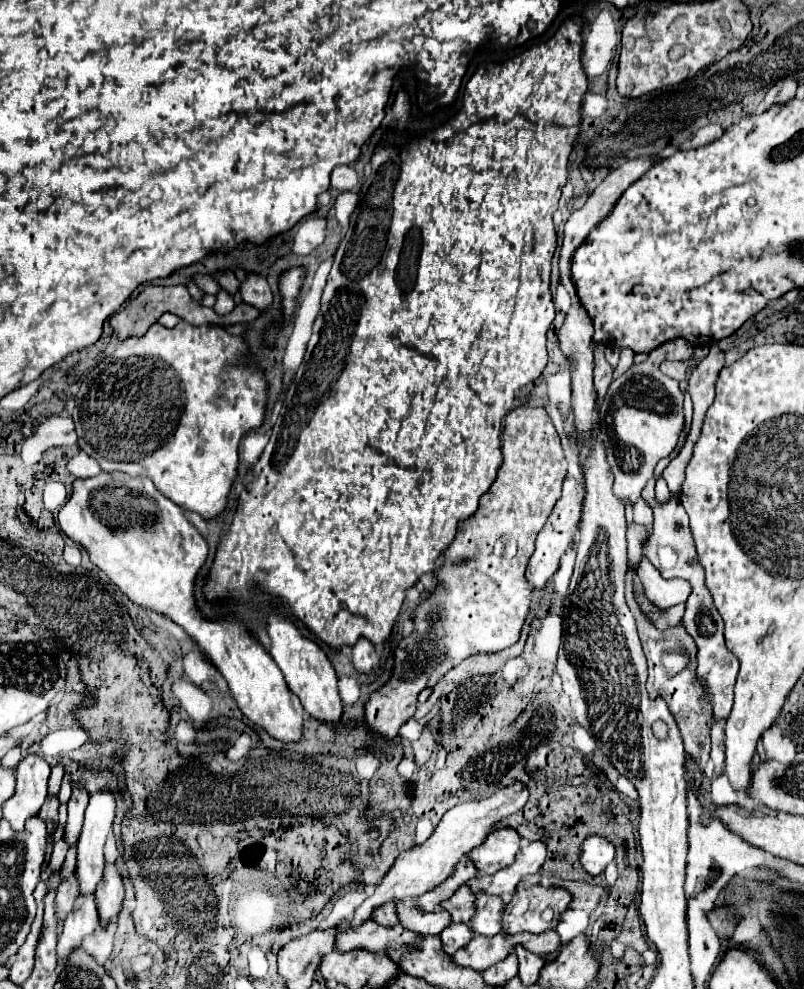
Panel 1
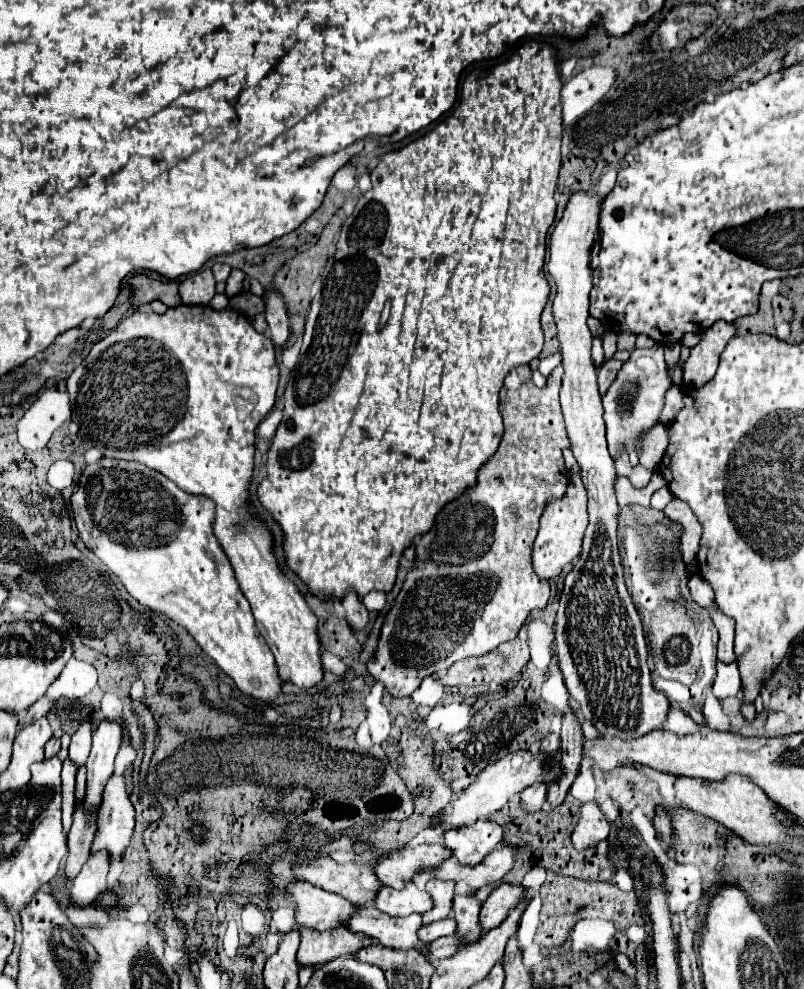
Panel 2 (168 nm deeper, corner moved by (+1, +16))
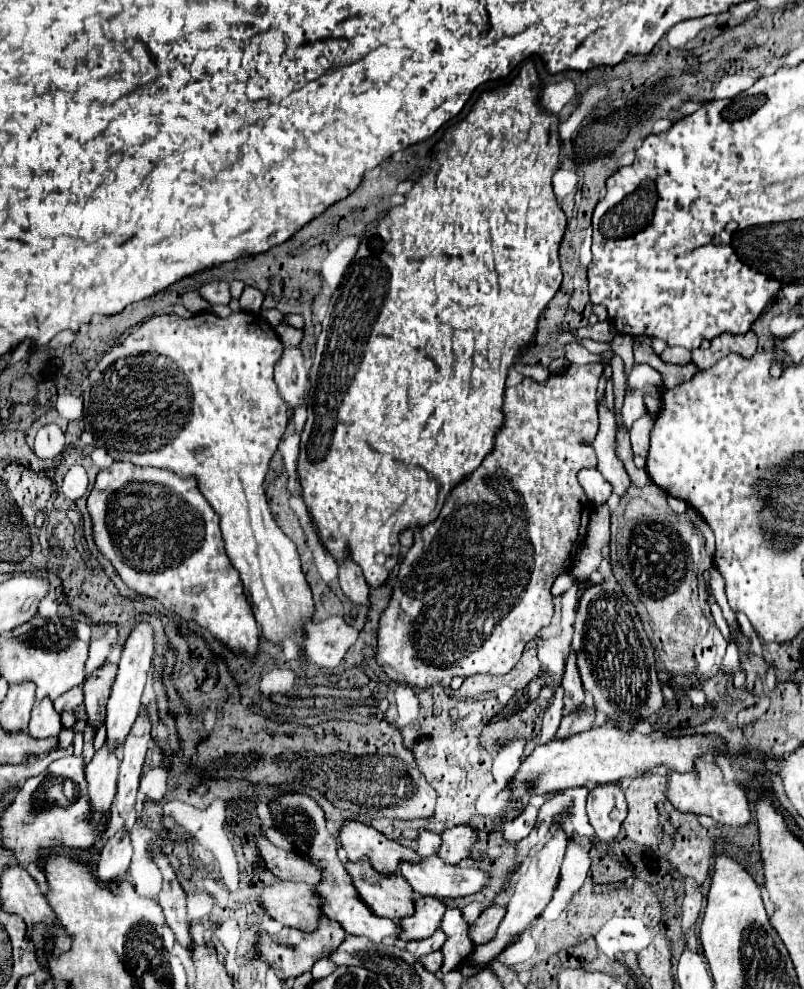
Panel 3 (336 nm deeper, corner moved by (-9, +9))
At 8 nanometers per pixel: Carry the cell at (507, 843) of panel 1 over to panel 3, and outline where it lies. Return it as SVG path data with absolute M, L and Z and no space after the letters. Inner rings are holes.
M457 825L441 833L441 847L437 855L447 865L459 865L459 861L467 859L467 849L477 841L477 831L467 825Z

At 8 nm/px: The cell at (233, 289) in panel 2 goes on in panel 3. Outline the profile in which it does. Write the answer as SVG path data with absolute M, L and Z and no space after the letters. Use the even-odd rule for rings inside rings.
M245 287L239 303L241 303L241 309L243 309L245 313L247 313L247 311L249 311L249 313L259 313L263 299L265 299L265 295L263 295L259 289Z

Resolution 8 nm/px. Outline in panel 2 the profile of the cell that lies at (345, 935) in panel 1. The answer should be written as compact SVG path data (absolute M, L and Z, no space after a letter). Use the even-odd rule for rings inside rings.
M309 882L289 884L287 894L297 902L297 922L319 932L329 928L345 928L345 920L349 920L349 916L353 916L359 908L343 896L325 892Z

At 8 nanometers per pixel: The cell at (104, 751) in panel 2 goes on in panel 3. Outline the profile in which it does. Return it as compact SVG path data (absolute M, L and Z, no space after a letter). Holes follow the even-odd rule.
M137 623L133 631L129 633L125 645L123 645L123 655L119 661L119 671L115 677L115 683L111 687L111 697L107 703L107 745L113 749L119 749L131 731L131 725L137 719L139 707L141 707L141 695L143 687L147 683L147 673L151 667L151 657L153 657L153 629L149 623Z

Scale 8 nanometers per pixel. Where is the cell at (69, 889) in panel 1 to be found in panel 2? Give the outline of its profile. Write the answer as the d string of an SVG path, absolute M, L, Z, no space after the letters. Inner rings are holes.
M83 806L75 810L73 826L67 836L67 862L65 862L65 878L73 880L77 872L89 858L89 848L95 834L95 818L87 818Z

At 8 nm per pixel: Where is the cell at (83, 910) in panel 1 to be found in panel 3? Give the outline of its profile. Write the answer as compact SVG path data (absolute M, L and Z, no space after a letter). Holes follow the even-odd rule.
M121 827L101 847L99 863L97 863L97 877L101 881L113 881L115 877L125 875L131 863L131 855L133 855L133 847L129 839L129 831Z

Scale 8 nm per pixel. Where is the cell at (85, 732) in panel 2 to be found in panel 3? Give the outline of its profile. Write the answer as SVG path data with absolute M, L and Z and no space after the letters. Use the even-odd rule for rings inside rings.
M105 661L83 683L87 721L93 723L95 729L105 719L105 705L107 705L107 699L109 699L109 693L111 693L111 685L113 685L113 679L115 679L115 671L117 671L117 663Z

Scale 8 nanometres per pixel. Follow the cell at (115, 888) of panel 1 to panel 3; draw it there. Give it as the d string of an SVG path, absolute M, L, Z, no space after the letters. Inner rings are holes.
M143 707L139 713L139 719L135 719L135 723L123 743L123 749L121 749L121 767L119 767L115 809L125 819L127 827L133 827L137 821L135 797L137 797L141 767L145 761L149 741L151 741L151 723L147 717L147 709Z

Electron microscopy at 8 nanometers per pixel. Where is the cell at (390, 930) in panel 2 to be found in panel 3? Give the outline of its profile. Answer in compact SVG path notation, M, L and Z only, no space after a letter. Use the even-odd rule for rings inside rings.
M283 793L275 801L269 801L269 809L271 809L271 815L273 815L275 829L283 837L287 837L295 845L295 849L301 855L305 855L305 859L309 863L319 867L319 871L323 875L323 881L315 887L315 895L321 899L323 915L337 921L349 935L363 935L363 937L369 937L373 943L381 943L385 939L385 935L397 939L401 929L391 919L375 915L359 899L355 887L351 885L351 877L347 875L343 863L337 857L335 839L325 827L325 813L317 805L317 801L311 795L305 795L305 793Z

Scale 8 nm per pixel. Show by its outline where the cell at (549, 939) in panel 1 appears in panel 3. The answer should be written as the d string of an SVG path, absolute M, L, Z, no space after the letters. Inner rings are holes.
M433 951L433 953L425 955L425 957L421 957L419 961L423 963L423 967L427 967L427 971L431 971L431 973L439 973L439 969L441 969L441 959L443 959L441 951Z

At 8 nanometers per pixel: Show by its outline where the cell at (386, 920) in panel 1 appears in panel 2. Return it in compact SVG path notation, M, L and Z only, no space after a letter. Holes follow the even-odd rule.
M321 856L315 862L297 862L293 872L297 880L307 880L323 890L341 894L359 906L373 906L377 888L383 886L375 872L367 870L365 866L355 862L339 864L329 856Z

